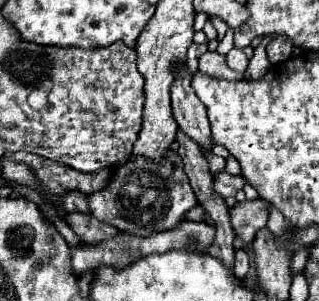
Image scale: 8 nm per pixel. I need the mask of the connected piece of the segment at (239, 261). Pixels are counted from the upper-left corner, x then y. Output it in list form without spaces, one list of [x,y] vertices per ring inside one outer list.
[[[239,248],[239,250],[235,252],[233,272],[235,272],[235,276],[237,276],[239,280],[243,280],[243,278],[247,276],[247,272],[249,272],[249,256],[247,256],[247,252],[245,252],[243,248]]]

